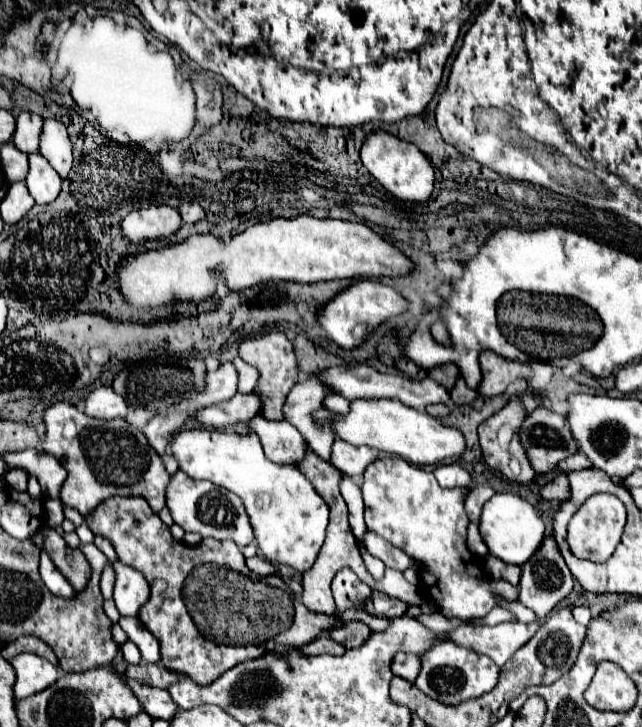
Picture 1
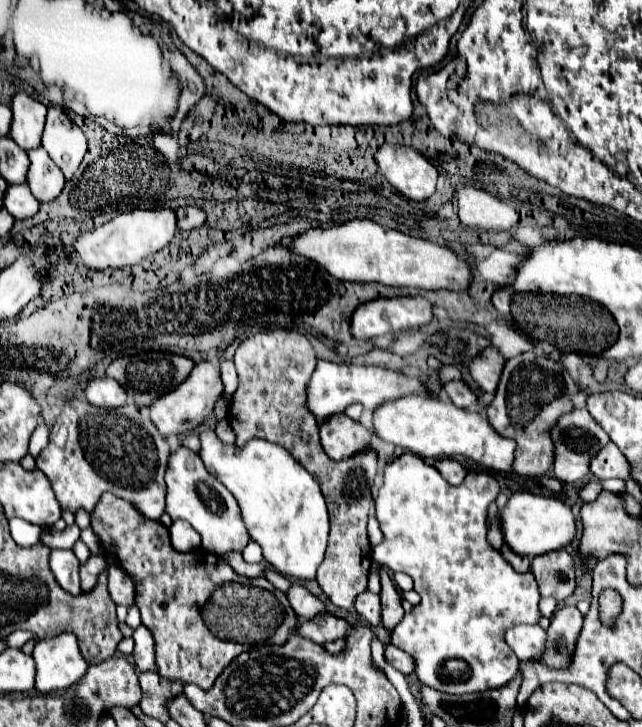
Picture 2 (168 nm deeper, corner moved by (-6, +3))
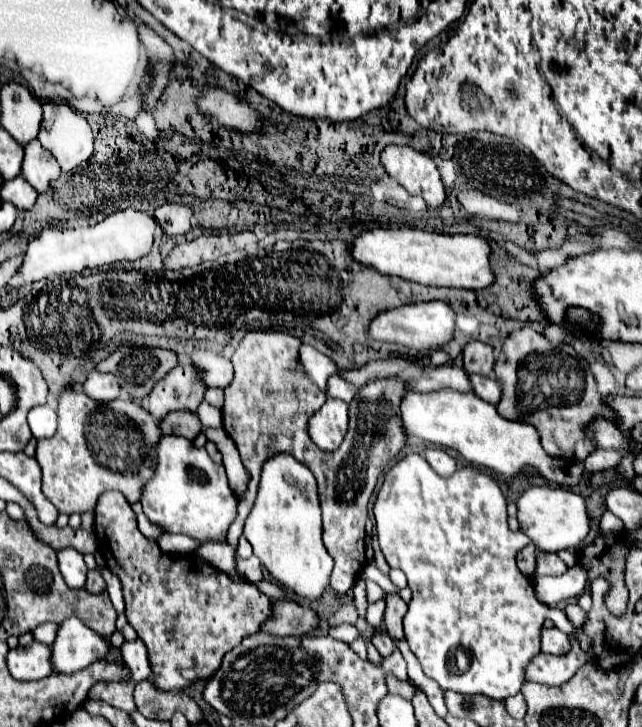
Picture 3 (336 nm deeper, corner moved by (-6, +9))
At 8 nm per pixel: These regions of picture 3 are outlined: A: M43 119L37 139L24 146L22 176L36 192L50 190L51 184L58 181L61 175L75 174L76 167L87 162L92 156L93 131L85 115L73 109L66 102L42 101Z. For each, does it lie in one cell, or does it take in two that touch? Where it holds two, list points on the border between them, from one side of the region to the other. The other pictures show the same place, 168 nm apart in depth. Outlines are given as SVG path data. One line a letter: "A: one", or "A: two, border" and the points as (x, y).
A: two, border (36, 139), (56, 160), (62, 174)

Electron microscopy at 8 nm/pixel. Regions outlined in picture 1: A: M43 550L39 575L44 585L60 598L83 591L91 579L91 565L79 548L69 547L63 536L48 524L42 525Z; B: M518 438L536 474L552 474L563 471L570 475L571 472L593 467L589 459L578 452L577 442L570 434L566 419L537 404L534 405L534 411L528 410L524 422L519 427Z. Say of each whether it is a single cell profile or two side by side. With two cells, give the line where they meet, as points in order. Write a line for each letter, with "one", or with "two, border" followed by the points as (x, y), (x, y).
A: two, border (42, 551), (49, 556), (53, 564), (75, 591)
B: two, border (577, 452), (559, 462), (556, 465), (556, 471)

